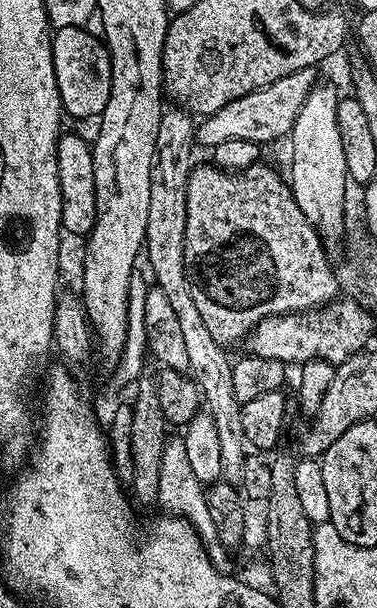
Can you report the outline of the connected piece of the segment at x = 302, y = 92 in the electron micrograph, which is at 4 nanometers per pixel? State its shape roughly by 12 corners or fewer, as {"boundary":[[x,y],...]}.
{"boundary":[[307,66],[230,100],[195,127],[211,148],[291,135],[317,85]]}

